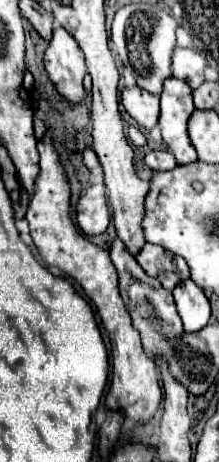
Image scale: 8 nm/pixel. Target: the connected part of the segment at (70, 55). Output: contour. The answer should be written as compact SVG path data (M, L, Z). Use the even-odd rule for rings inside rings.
M62 26L54 28L54 36L44 54L44 64L50 80L64 100L70 104L86 100L88 92L82 86L82 78L86 74L84 52Z

